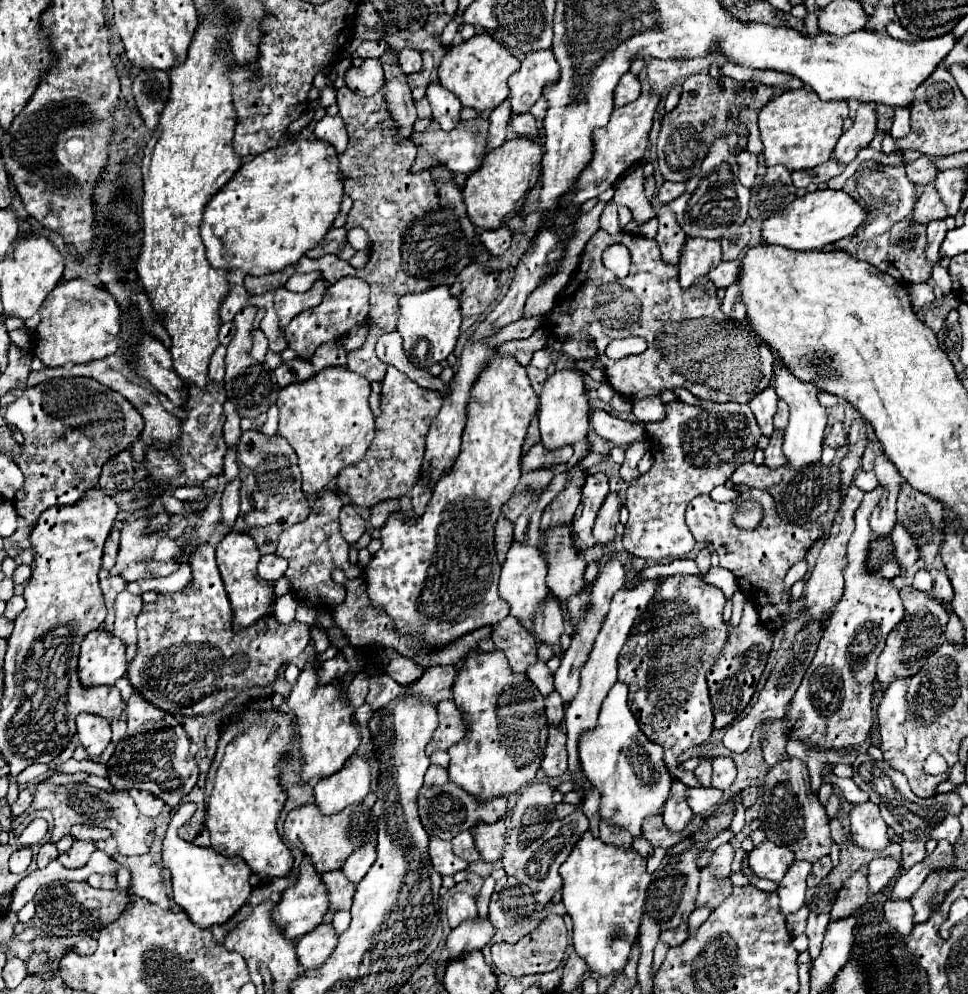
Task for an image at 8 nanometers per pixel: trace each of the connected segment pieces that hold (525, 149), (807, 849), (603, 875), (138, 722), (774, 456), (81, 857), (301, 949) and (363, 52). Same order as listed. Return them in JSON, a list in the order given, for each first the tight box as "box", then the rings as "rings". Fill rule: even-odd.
[{"box":[463,138,541,230],"rings":[[[513,138],[491,150],[481,168],[469,174],[463,186],[463,200],[469,220],[481,230],[495,230],[513,218],[525,198],[525,192],[535,186],[537,176],[541,174],[541,156],[541,146],[529,138]]]},{"box":[759,756,831,862],"rings":[[[785,756],[781,762],[771,766],[763,780],[763,794],[759,804],[759,822],[761,830],[767,836],[775,836],[775,842],[789,846],[797,860],[817,862],[821,856],[831,852],[831,834],[829,834],[829,816],[819,800],[819,796],[811,790],[811,778],[807,764],[801,758]],[[789,822],[795,822],[789,828]]]},{"box":[559,832,651,976],"rings":[[[585,832],[583,838],[573,848],[571,856],[563,862],[559,870],[563,878],[563,904],[573,920],[573,948],[579,954],[579,958],[589,966],[589,970],[595,974],[601,976],[621,974],[633,946],[637,944],[645,892],[651,882],[651,874],[647,874],[645,864],[647,860],[639,856],[635,850],[617,850],[615,846],[603,844],[591,832]]]},{"box":[107,690,199,808],"rings":[[[133,690],[127,700],[127,718],[129,732],[121,744],[117,744],[115,754],[107,762],[109,780],[115,788],[147,790],[173,808],[185,794],[189,794],[189,790],[193,790],[199,774],[197,762],[191,754],[191,742],[183,726],[169,712],[157,710],[157,706],[147,702],[137,690]]]},{"box":[765,430,785,468],"rings":[[[775,430],[771,434],[771,440],[769,440],[769,446],[765,448],[765,464],[771,466],[771,468],[777,468],[777,466],[783,466],[785,464],[785,456],[781,452],[781,430]]]},{"box":[57,840,95,868],"rings":[[[75,840],[71,850],[63,852],[57,856],[57,862],[61,862],[65,868],[81,868],[87,864],[91,852],[95,850],[93,842],[83,842],[83,840]]]},{"box":[297,924,337,970],"rings":[[[319,924],[315,930],[299,938],[297,942],[297,960],[299,964],[309,970],[319,970],[325,962],[325,958],[333,952],[337,944],[337,936],[331,928],[331,924]]]},{"box":[353,38,387,58],"rings":[[[381,38],[381,40],[365,40],[353,56],[359,56],[359,58],[379,58],[383,56],[387,50],[387,42]]]}]

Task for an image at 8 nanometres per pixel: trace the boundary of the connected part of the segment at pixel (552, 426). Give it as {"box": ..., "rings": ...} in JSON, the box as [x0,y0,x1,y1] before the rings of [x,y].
{"box":[539,370,589,450],"rings":[[[561,370],[549,376],[539,396],[539,430],[541,444],[547,450],[557,450],[563,446],[573,446],[587,438],[589,420],[587,420],[589,400],[585,396],[583,376],[577,370]]]}

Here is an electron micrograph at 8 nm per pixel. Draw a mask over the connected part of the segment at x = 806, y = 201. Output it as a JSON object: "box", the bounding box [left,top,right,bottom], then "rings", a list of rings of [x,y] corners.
{"box":[761,190,867,250],"rings":[[[815,190],[797,198],[781,214],[763,222],[761,236],[767,244],[779,244],[791,250],[821,250],[827,244],[833,244],[849,234],[853,234],[865,222],[867,210],[851,198],[845,190]]]}

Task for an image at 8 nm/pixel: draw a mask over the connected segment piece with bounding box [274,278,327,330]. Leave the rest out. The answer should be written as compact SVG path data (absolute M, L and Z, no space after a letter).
M319 278L307 292L289 292L285 287L279 287L274 291L274 308L279 318L279 326L281 329L287 328L291 318L297 316L299 312L317 306L317 302L321 302L323 294L327 290L327 282L323 278Z

